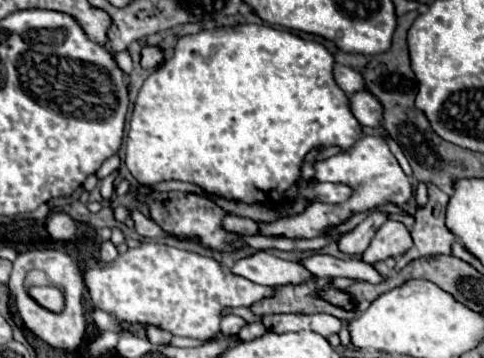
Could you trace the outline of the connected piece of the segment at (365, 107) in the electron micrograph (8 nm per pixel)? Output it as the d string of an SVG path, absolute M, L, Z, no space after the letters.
M357 92L351 98L351 110L355 114L355 118L363 124L363 126L377 126L383 120L383 106L381 102L369 94L369 92Z

